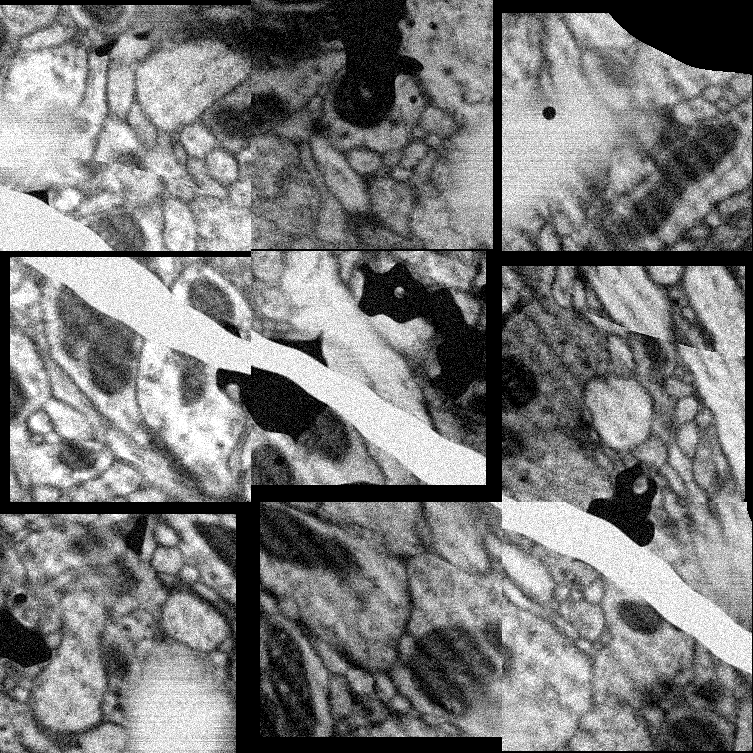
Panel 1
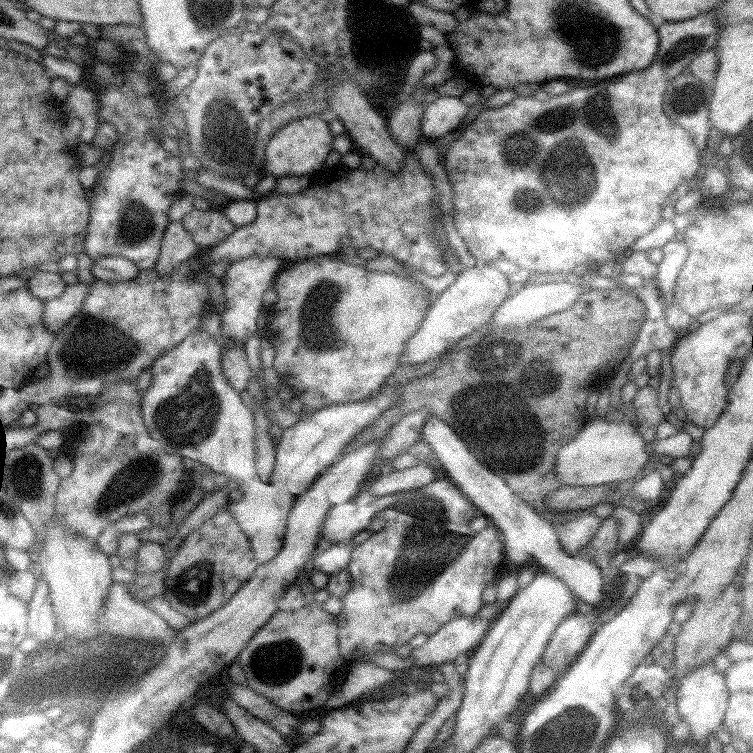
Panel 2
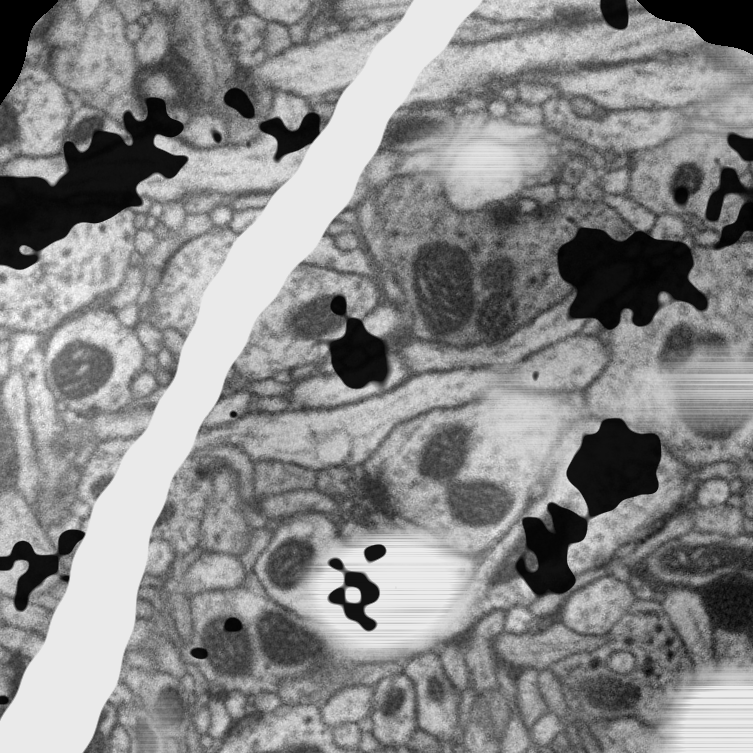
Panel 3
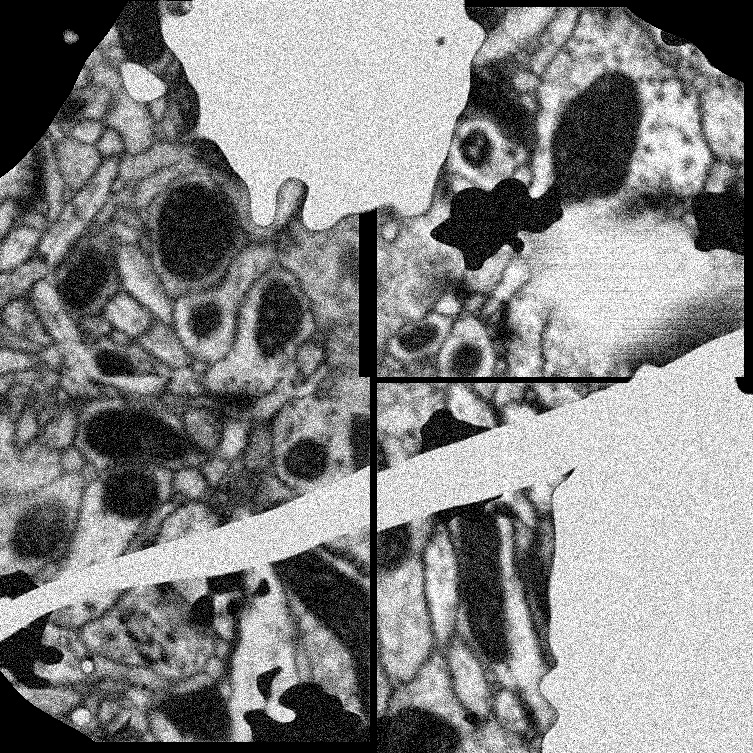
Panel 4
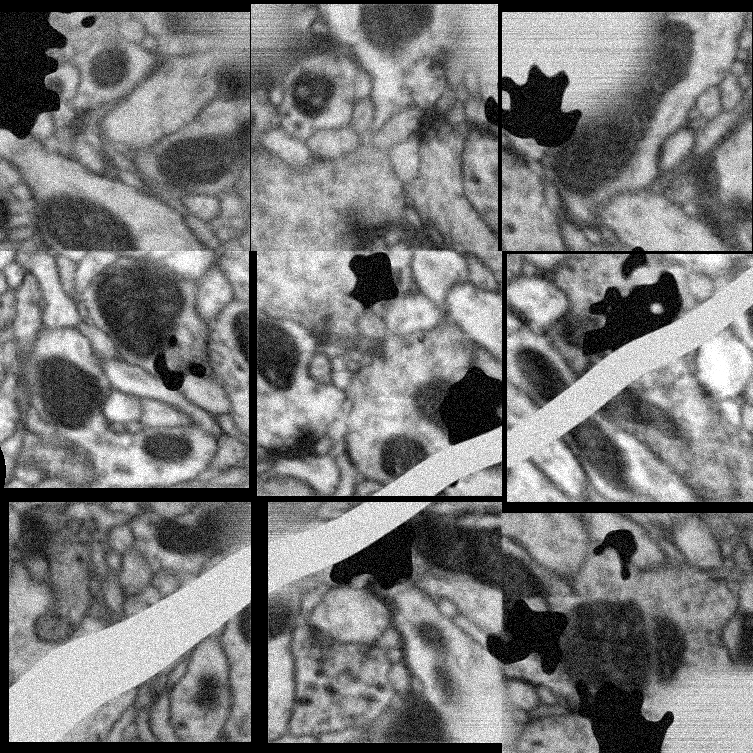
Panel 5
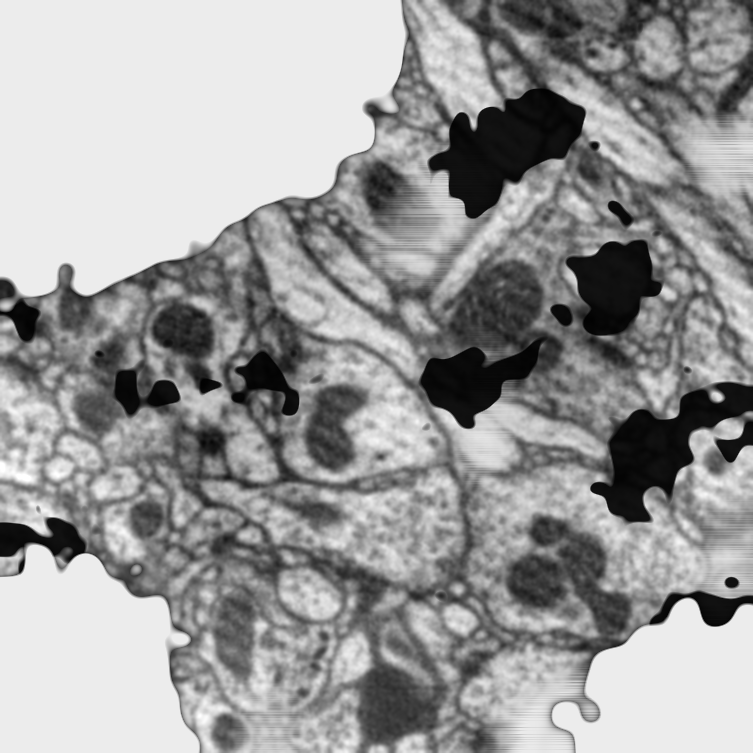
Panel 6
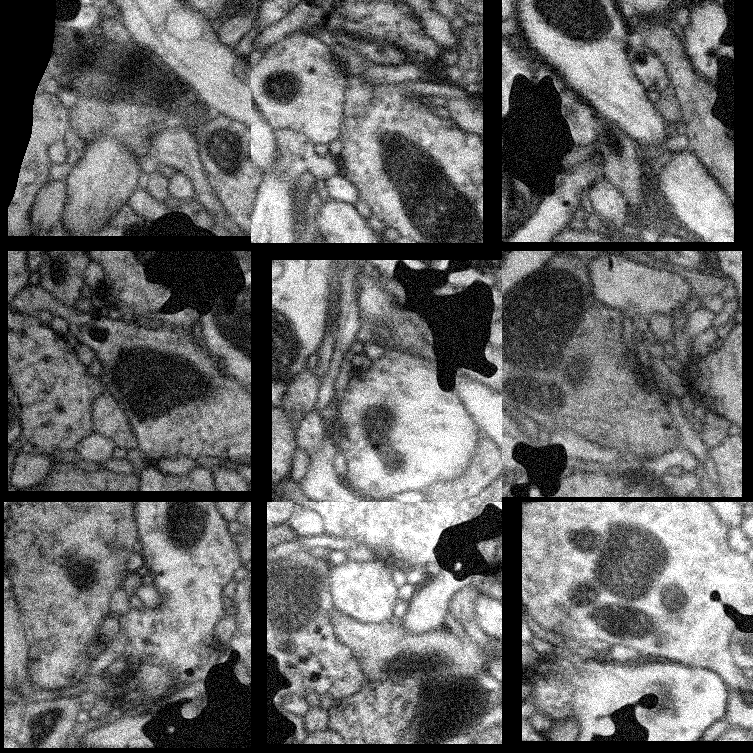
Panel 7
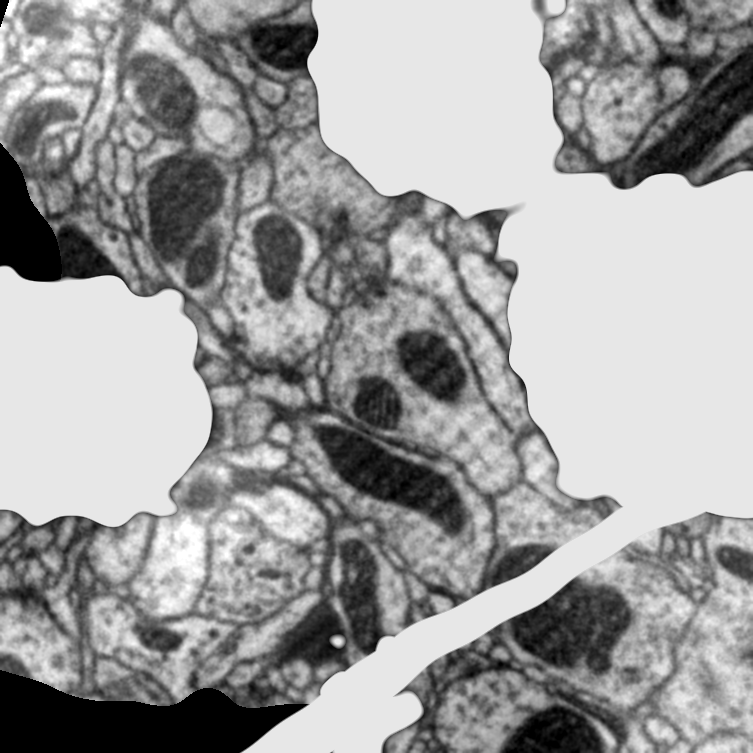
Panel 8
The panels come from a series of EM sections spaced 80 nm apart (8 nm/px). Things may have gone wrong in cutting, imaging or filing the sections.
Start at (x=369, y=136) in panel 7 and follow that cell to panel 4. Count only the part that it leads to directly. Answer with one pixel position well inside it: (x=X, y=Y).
(x=524, y=319)

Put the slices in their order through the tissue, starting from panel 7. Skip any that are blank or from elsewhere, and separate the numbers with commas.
7, 2, 6, 3, 1, 8, 5, 4

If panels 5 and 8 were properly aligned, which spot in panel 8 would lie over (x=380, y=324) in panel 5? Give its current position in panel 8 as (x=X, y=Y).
(x=389, y=260)

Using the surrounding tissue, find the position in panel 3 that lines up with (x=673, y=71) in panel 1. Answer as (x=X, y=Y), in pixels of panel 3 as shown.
(x=105, y=65)

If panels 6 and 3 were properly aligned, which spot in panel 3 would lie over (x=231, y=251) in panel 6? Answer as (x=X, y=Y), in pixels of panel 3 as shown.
(x=250, y=479)

